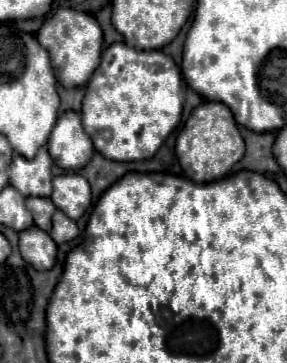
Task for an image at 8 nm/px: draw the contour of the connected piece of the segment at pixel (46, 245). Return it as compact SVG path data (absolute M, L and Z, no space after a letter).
M32 226L20 232L18 248L22 258L36 270L50 270L56 262L56 244L38 226Z

